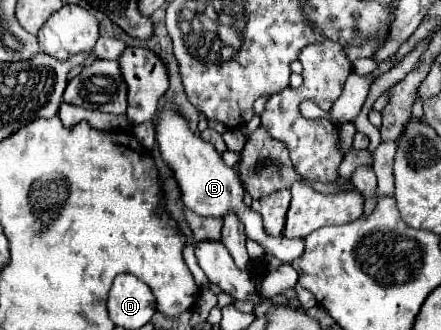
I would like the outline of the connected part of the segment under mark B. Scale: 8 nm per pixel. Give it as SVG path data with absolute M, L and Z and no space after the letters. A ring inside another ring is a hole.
M168 102L164 110L158 114L156 138L158 138L158 146L160 146L164 162L172 168L174 178L180 184L182 200L188 210L196 212L198 216L212 216L212 218L224 218L230 212L234 212L238 214L238 220L244 224L246 236L256 240L266 250L266 254L272 254L280 258L282 262L292 262L302 254L302 246L304 246L302 240L266 234L262 216L244 204L244 188L240 182L240 172L232 166L226 166L222 156L214 150L212 144L204 142L200 136L190 132L188 122L182 118L182 114L174 110L172 102Z

